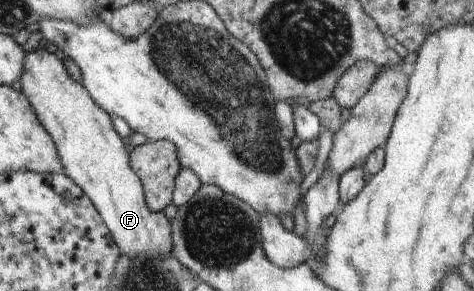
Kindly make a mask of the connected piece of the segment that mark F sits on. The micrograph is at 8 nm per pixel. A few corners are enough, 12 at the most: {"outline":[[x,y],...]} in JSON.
{"outline":[[25,53],[21,92],[120,253],[170,255],[110,115],[61,55]]}

